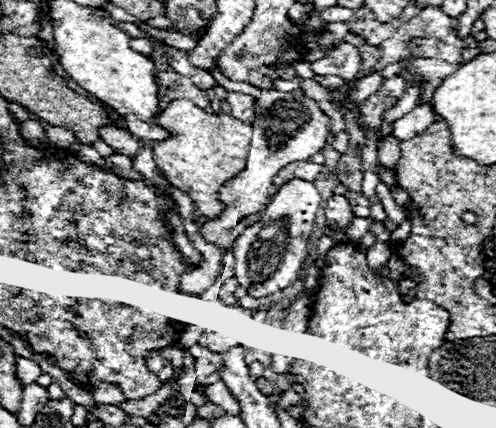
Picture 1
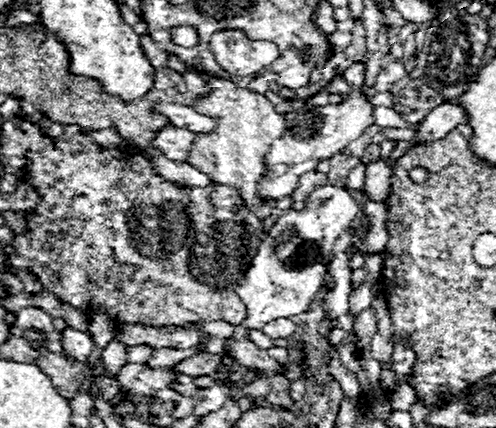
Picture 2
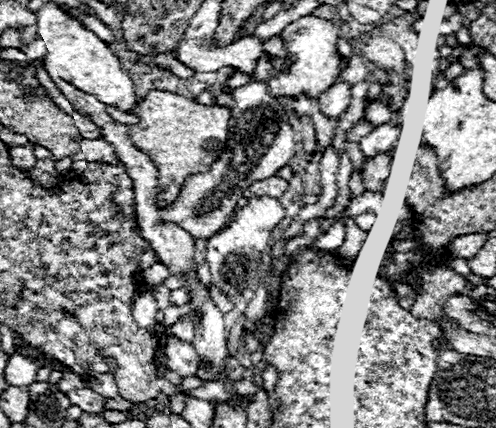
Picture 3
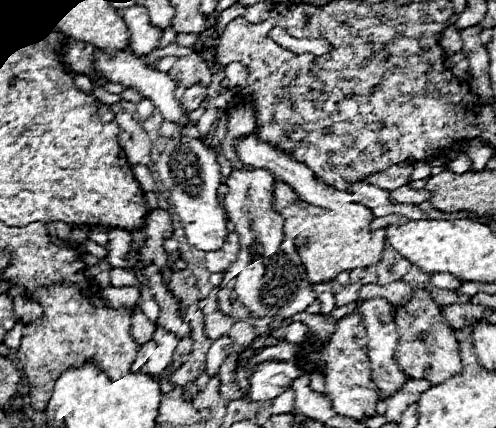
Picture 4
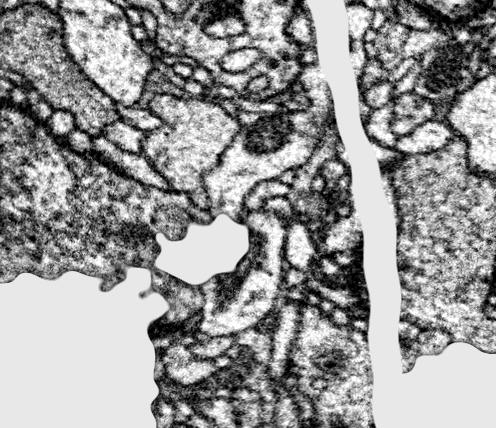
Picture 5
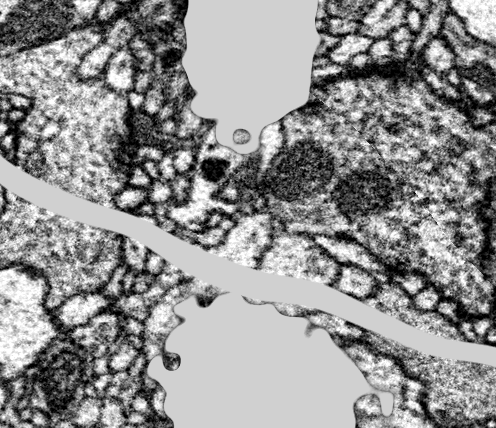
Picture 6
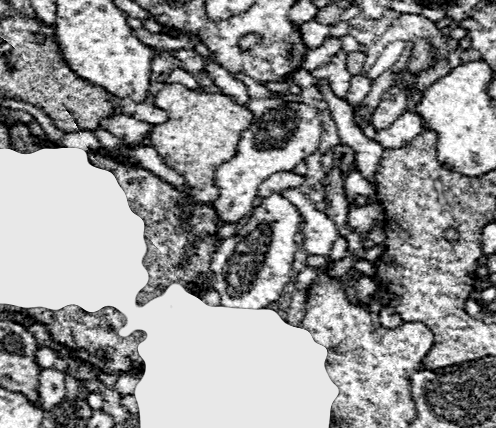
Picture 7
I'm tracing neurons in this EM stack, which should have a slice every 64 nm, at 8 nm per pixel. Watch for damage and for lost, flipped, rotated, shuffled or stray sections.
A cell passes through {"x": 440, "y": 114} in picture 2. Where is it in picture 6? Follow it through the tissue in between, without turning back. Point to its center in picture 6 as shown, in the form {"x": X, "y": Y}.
{"x": 78, "y": 307}

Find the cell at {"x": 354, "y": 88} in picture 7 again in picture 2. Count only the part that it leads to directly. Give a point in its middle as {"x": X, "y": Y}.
{"x": 387, "y": 78}

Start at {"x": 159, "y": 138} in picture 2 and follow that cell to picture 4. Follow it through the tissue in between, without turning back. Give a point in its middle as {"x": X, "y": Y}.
{"x": 405, "y": 194}

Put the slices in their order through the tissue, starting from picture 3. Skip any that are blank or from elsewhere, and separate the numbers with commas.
3, 4, 1, 7, 5, 6, 2

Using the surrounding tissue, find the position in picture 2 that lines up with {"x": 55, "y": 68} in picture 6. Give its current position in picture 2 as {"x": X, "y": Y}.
{"x": 469, "y": 348}

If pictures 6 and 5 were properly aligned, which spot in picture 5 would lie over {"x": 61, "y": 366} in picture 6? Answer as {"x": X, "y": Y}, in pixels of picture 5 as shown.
{"x": 443, "y": 80}

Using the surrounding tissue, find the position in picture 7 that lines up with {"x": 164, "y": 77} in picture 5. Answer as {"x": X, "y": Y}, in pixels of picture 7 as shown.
{"x": 171, "y": 66}

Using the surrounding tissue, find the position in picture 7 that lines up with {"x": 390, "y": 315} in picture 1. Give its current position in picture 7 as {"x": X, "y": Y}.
{"x": 373, "y": 335}

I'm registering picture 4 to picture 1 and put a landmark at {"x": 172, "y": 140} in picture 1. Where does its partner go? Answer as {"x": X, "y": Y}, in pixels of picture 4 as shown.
{"x": 360, "y": 230}

